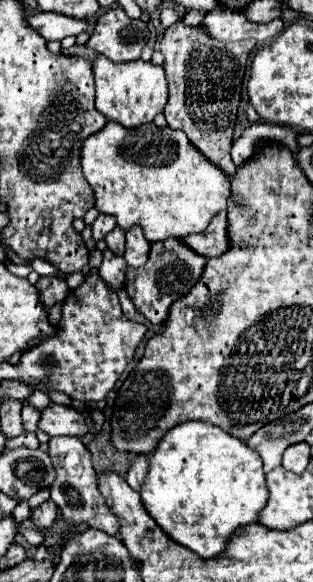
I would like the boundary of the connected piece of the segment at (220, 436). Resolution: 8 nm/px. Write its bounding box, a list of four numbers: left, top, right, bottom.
[140,420,268,558]

